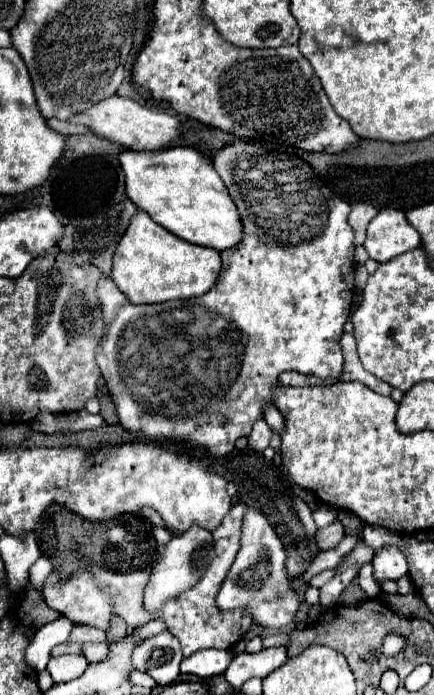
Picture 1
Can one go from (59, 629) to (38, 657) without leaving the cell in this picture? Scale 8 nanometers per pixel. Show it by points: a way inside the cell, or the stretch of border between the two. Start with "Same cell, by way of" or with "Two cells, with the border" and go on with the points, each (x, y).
Same cell, by way of (45, 643)

